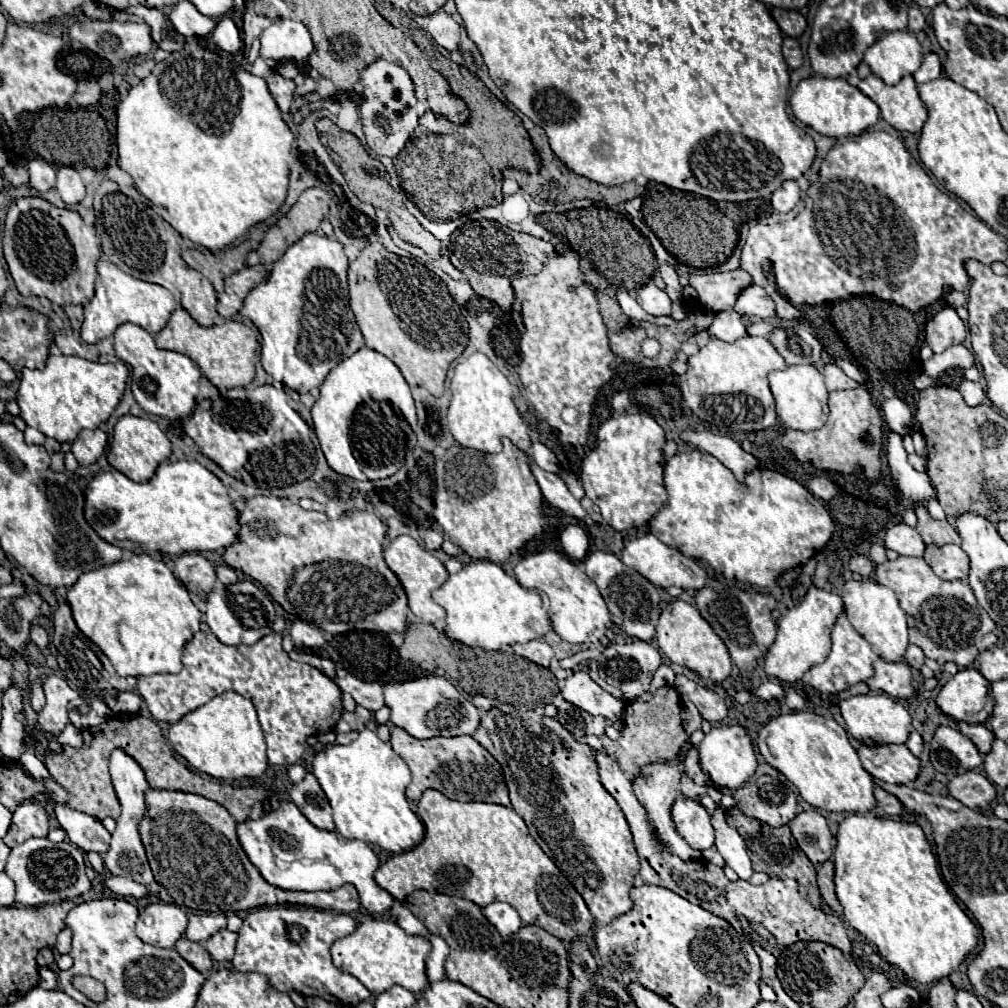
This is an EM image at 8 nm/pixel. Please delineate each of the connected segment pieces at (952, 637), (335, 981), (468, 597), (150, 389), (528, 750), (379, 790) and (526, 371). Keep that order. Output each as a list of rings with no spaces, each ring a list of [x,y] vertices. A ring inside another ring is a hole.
[[[899,556],[895,562],[885,562],[875,568],[875,580],[887,588],[891,588],[897,598],[901,608],[907,614],[907,624],[909,624],[909,644],[919,646],[927,658],[945,664],[945,662],[955,662],[959,668],[965,668],[973,664],[977,654],[985,648],[991,648],[997,642],[997,626],[989,618],[989,614],[979,606],[971,586],[965,580],[941,580],[935,576],[931,566],[923,558],[905,558]]]
[[[307,906],[257,908],[247,914],[237,938],[233,968],[239,972],[265,974],[281,992],[297,990],[303,996],[317,996],[337,1006],[357,1006],[371,998],[371,992],[349,972],[335,968],[329,948],[335,940],[353,934],[357,922],[349,914],[317,910]]]
[[[473,560],[461,572],[447,578],[447,582],[433,592],[433,600],[447,612],[445,634],[467,646],[481,646],[485,650],[499,650],[515,642],[541,640],[553,630],[549,612],[543,608],[539,592],[523,588],[499,564],[489,560]]]
[[[121,324],[113,334],[113,346],[117,358],[131,366],[133,396],[137,404],[149,414],[157,414],[169,420],[181,420],[193,412],[197,400],[215,400],[219,397],[218,389],[202,374],[191,358],[179,352],[159,350],[153,336],[137,324]]]
[[[491,708],[481,718],[481,726],[473,734],[477,742],[481,740],[481,736],[483,740],[489,740],[487,750],[503,768],[513,810],[525,820],[531,836],[541,842],[539,846],[543,848],[543,852],[553,858],[555,866],[569,878],[573,888],[581,894],[593,918],[599,924],[609,924],[613,918],[629,912],[633,908],[629,892],[633,888],[635,876],[639,874],[639,856],[635,852],[633,836],[621,808],[599,782],[593,748],[589,748],[587,744],[579,744],[569,730],[555,722],[555,718],[541,716],[535,710],[521,712],[517,708],[513,708],[509,716],[503,714],[499,708]]]
[[[365,728],[365,730],[359,732],[359,738],[353,740],[351,744],[345,744],[345,746],[335,744],[331,748],[321,750],[313,760],[313,770],[311,772],[317,776],[323,792],[329,798],[337,832],[343,838],[363,840],[367,844],[375,844],[375,846],[379,846],[383,850],[389,850],[389,852],[395,852],[395,854],[411,850],[423,840],[423,834],[425,834],[423,822],[409,808],[409,802],[405,798],[405,788],[411,782],[411,770],[405,764],[405,760],[393,752],[393,748],[389,744],[385,744],[377,738],[375,732]]]
[[[571,248],[551,256],[539,274],[517,276],[511,280],[511,284],[515,293],[514,305],[521,305],[520,310],[512,311],[512,318],[516,324],[521,324],[521,330],[525,330],[519,342],[521,364],[517,366],[517,374],[525,386],[525,396],[535,406],[535,410],[541,414],[541,418],[559,430],[559,434],[561,434],[559,438],[565,446],[577,446],[577,448],[585,446],[587,430],[589,430],[589,422],[591,422],[599,388],[611,378],[609,366],[615,358],[615,354],[611,352],[611,346],[609,346],[607,326],[603,324],[595,288],[585,280],[581,262]],[[565,406],[573,406],[579,412],[577,424],[571,426],[561,418],[561,412]]]

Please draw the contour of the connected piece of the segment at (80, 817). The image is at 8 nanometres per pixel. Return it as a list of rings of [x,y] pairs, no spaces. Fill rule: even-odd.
[[[51,802],[53,812],[61,824],[61,828],[67,832],[69,840],[81,848],[83,852],[99,852],[105,854],[110,846],[111,834],[105,830],[105,826],[83,812],[71,810],[69,806],[61,804],[61,802]]]

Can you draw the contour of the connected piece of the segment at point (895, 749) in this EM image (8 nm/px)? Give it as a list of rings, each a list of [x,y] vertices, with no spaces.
[[[863,746],[859,752],[863,768],[887,784],[911,786],[921,772],[919,758],[907,746]]]

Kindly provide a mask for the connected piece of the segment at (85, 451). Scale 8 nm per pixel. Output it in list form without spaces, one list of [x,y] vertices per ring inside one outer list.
[[[81,430],[77,440],[71,444],[71,452],[75,454],[79,466],[95,464],[107,446],[107,434],[103,430]]]

